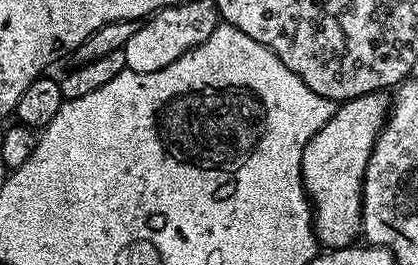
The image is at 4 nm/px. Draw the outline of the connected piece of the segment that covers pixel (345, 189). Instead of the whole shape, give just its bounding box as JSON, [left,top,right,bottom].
[302,91,392,248]

